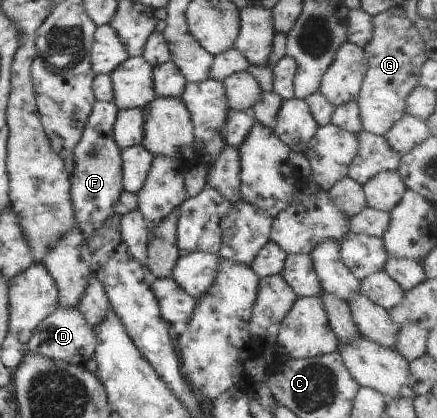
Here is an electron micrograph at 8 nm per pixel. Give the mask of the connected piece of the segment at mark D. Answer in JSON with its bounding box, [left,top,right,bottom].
[26,305,96,365]

